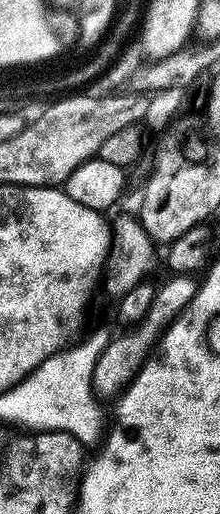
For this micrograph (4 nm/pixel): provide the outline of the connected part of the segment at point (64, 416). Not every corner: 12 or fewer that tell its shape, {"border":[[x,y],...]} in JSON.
{"border":[[113,330],[46,359],[20,388],[25,430],[106,436],[92,376]]}

